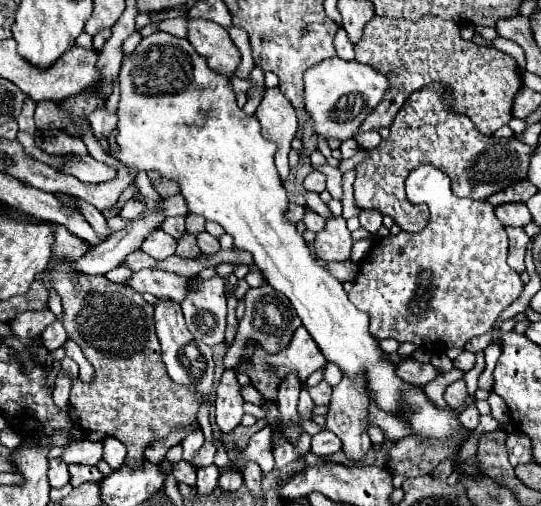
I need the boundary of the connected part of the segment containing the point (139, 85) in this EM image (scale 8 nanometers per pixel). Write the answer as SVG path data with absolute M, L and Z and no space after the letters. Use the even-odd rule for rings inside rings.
M153 33L151 37L143 39L137 49L127 57L119 73L121 79L121 99L119 99L119 135L115 143L119 145L119 155L115 157L127 167L143 169L143 171L159 171L163 177L173 179L179 183L181 193L187 199L189 211L203 215L207 221L219 223L225 233L233 237L233 249L247 251L253 255L253 263L259 267L263 279L279 293L283 293L295 313L301 317L303 327L309 331L313 341L319 345L321 353L327 361L339 365L339 369L355 377L363 373L367 377L369 395L375 397L377 405L385 411L407 413L411 419L413 435L421 439L457 439L459 445L465 439L465 429L455 411L439 411L435 409L421 387L411 383L403 383L395 375L395 363L383 361L379 341L369 333L369 315L359 311L343 291L343 285L327 273L323 265L317 265L315 255L311 253L309 245L305 243L303 235L297 231L295 223L285 217L289 207L287 191L279 179L279 173L273 163L275 143L267 141L261 135L259 121L243 113L243 109L235 103L235 93L231 89L231 79L227 75L219 75L219 71L211 71L207 61L197 55L187 39L173 37L169 33ZM161 67L169 67L169 75L159 75Z

